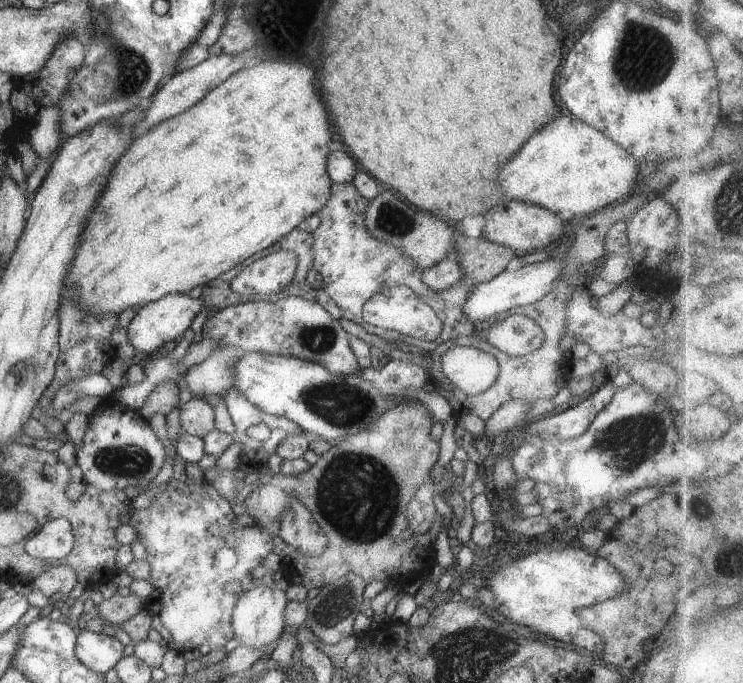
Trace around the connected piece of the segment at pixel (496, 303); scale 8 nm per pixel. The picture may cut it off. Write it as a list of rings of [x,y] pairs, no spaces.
[[[552,257],[542,262],[526,264],[517,271],[504,270],[492,280],[474,284],[474,290],[466,300],[466,304],[462,306],[462,312],[470,324],[474,324],[475,321],[483,323],[511,308],[532,304],[552,292],[556,280],[560,278],[560,272],[562,272],[562,259]]]

